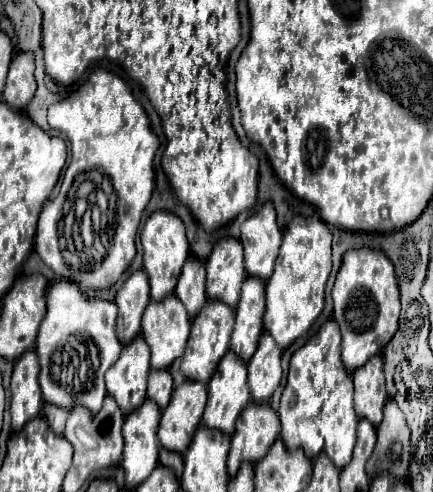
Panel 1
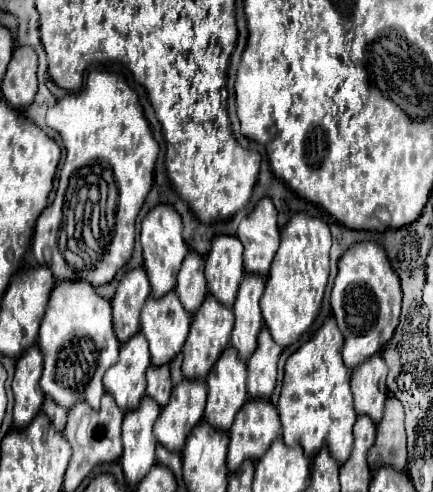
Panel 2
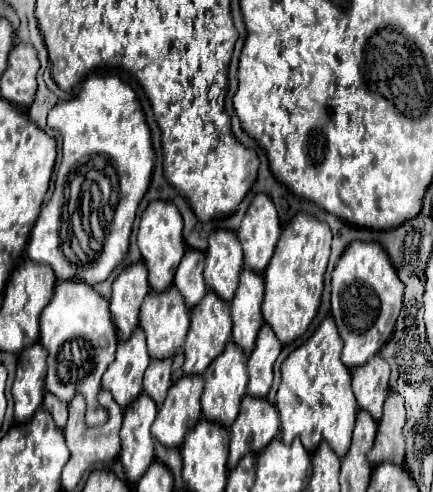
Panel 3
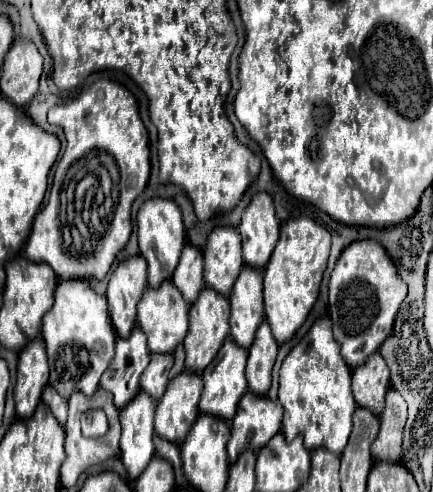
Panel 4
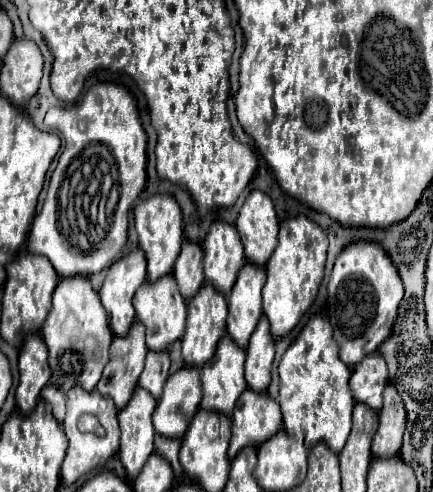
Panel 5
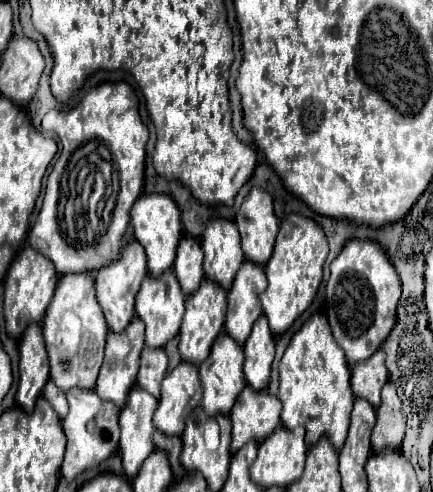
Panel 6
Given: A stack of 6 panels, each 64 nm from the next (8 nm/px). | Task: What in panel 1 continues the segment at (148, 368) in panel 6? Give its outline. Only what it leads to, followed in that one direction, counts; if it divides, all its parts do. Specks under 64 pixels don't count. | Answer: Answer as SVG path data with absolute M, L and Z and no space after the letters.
M152 370L148 374L148 398L154 400L162 410L168 406L172 396L172 376L168 370Z

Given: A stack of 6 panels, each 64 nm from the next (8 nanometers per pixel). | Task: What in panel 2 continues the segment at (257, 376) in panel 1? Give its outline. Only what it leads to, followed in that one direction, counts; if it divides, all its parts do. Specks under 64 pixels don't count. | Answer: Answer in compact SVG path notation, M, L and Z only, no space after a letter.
M264 326L258 336L258 348L248 360L248 394L250 398L268 398L276 386L276 362L282 348L274 342Z

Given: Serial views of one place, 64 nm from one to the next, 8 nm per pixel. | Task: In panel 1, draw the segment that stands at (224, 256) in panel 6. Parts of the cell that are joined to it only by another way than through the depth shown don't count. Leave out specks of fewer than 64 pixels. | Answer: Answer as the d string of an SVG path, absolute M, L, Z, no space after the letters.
M222 238L214 244L212 254L206 260L206 294L220 300L230 308L236 308L240 298L240 286L246 278L242 244L236 238Z

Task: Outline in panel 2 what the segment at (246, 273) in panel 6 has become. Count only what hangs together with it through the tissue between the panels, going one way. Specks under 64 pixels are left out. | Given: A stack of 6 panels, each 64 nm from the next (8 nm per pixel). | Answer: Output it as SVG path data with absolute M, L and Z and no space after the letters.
M246 274L236 302L234 302L234 330L232 330L232 346L238 350L242 360L248 360L252 352L256 350L256 336L264 324L262 312L260 312L260 298L264 294L266 280L258 274Z

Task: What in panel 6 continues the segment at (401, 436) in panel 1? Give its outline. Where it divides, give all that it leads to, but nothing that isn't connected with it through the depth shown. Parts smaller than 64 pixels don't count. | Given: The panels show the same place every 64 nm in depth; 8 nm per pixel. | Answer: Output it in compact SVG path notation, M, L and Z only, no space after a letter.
M392 382L382 388L382 404L376 408L376 428L372 430L372 450L380 452L384 448L398 450L404 438L406 414L404 406L396 394Z

